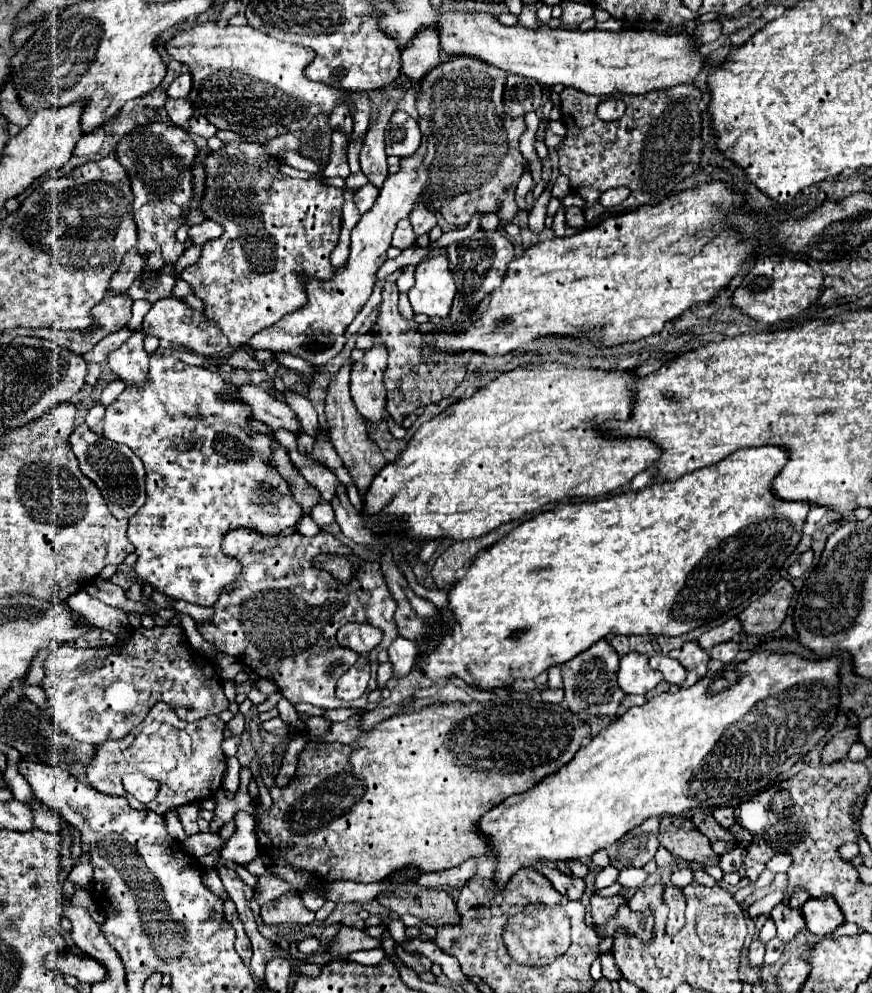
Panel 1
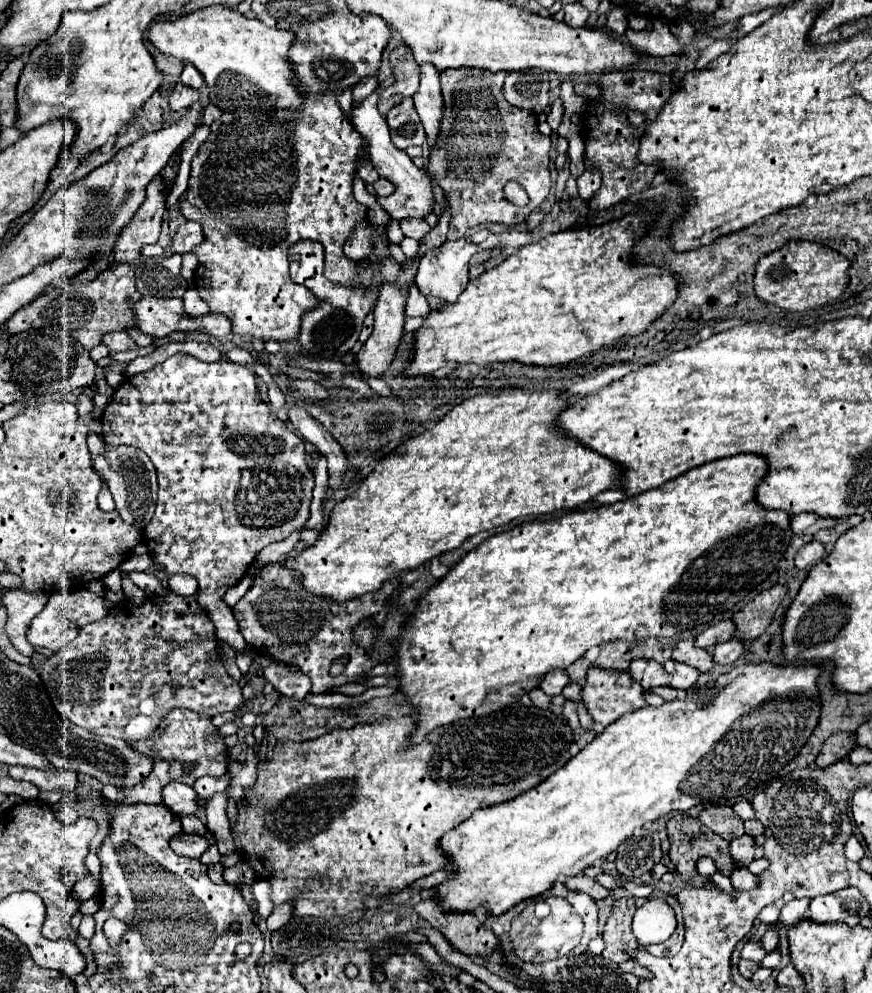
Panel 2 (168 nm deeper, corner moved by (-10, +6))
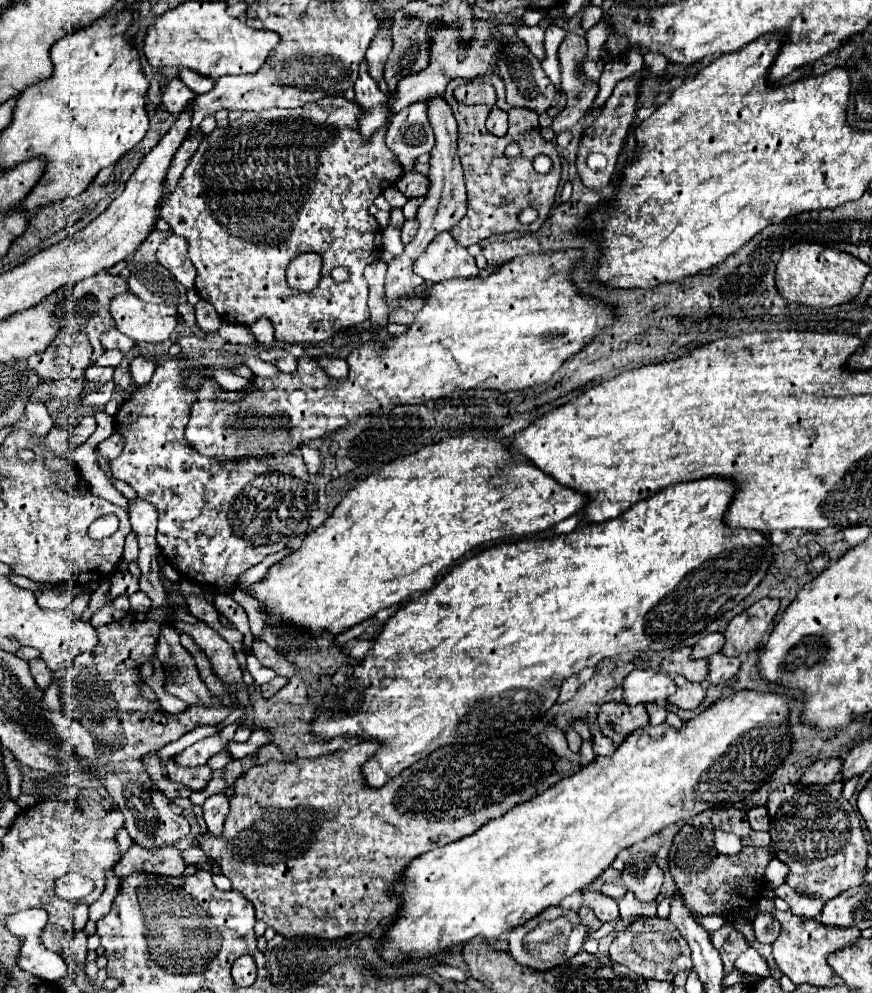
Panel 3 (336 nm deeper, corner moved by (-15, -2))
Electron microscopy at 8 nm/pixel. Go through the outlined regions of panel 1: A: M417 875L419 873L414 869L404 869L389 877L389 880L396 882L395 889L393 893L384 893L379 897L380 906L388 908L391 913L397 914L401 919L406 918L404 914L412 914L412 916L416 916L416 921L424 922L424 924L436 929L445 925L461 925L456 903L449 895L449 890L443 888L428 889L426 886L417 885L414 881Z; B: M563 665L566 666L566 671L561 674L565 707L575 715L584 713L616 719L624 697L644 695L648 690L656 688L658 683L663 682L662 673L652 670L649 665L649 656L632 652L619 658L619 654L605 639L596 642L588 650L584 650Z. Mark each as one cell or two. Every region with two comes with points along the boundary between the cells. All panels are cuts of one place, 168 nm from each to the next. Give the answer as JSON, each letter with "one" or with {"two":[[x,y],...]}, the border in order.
{"A":"one","B":{"two":[[621,658],[618,661],[616,680],[617,684],[627,694]]}}

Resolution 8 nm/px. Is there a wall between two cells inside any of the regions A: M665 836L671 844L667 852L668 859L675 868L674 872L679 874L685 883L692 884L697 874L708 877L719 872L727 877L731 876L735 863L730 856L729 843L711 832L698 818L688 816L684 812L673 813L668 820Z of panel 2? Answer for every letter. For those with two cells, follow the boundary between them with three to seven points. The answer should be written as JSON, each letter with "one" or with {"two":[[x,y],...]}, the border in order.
{"A":{"two":[[717,871],[713,861],[707,855],[703,855],[695,865],[698,873]]}}

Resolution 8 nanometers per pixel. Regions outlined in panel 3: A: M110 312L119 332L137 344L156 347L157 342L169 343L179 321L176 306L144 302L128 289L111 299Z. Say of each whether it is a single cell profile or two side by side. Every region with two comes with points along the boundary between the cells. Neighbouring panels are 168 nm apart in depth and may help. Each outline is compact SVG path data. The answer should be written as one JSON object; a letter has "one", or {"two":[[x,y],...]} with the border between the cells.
{"A":"one"}

